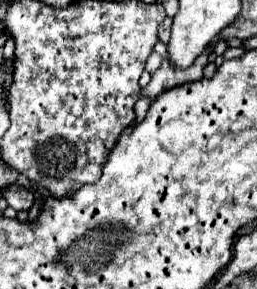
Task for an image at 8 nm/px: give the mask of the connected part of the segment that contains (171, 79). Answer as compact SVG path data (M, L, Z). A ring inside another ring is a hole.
M210 44L210 50L206 50L190 68L180 70L180 68L170 68L170 64L162 62L162 66L152 74L152 80L146 88L142 88L142 96L150 98L150 102L154 102L162 92L172 90L176 86L188 84L188 82L196 82L202 78L202 70L204 70L204 62L208 58L208 54L212 52L214 44Z

